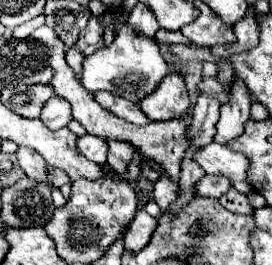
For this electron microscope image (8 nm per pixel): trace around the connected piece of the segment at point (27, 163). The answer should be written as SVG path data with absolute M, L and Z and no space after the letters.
M20 147L16 155L18 155L20 167L24 169L24 173L26 173L30 179L48 183L48 163L46 163L40 155L36 155L36 151L32 151L32 149L28 149L28 147Z

